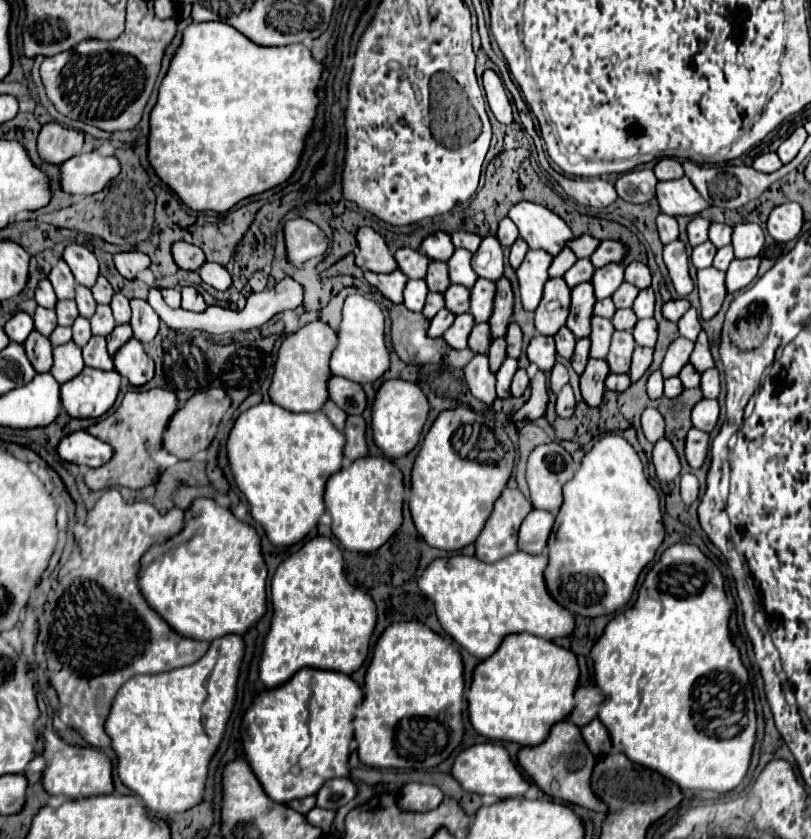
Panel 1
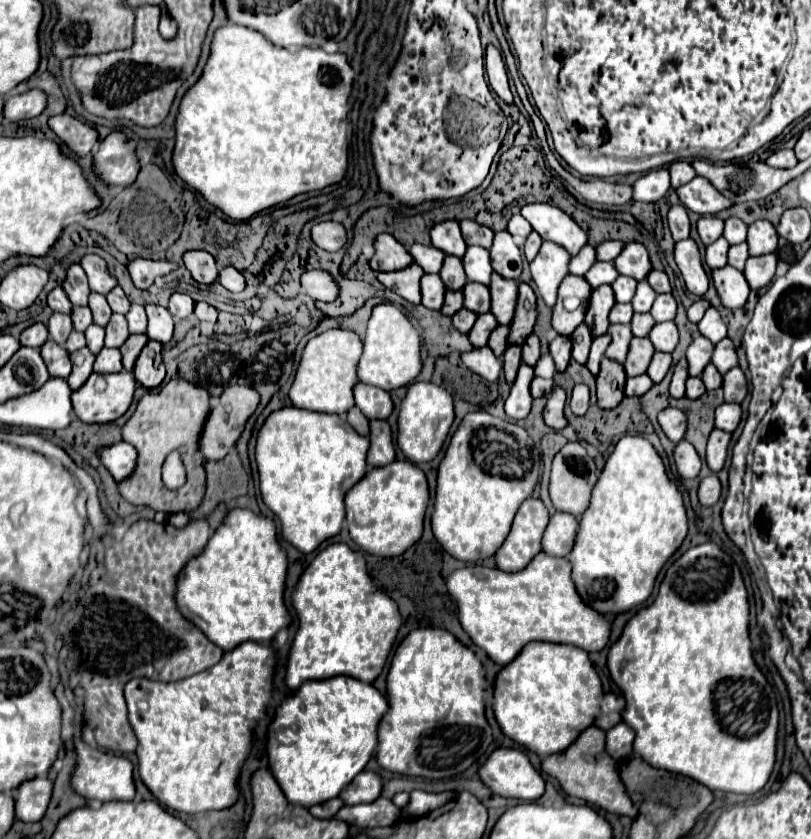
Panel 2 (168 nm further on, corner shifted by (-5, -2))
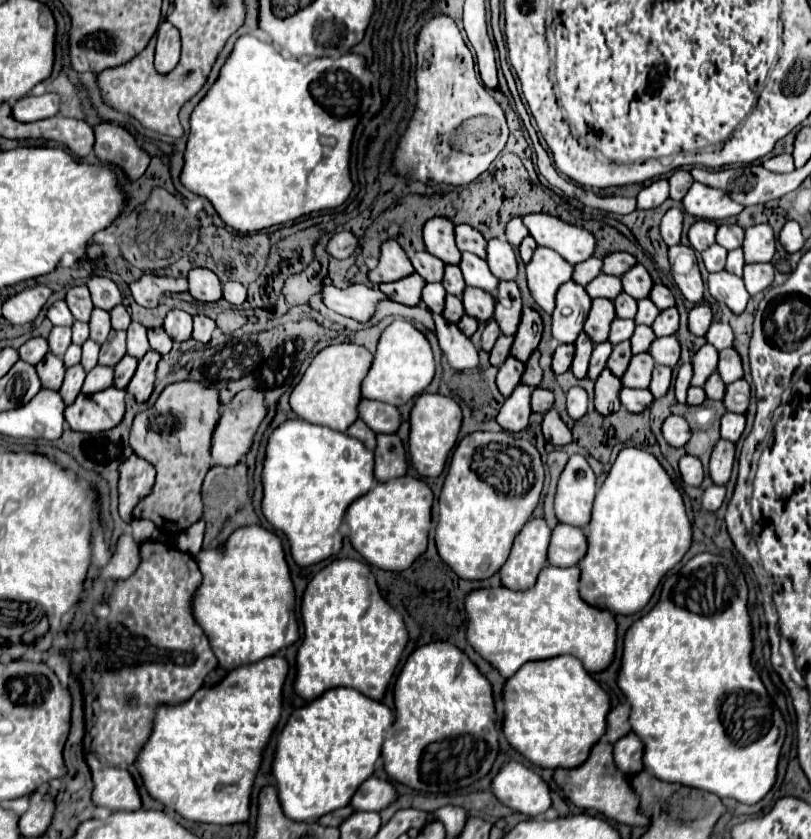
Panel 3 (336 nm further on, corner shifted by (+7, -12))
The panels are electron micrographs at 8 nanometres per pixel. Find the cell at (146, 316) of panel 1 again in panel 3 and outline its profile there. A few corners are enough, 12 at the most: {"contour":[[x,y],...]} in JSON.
{"contour":[[150,329],[150,347],[160,355],[170,353],[172,339],[164,329]]}

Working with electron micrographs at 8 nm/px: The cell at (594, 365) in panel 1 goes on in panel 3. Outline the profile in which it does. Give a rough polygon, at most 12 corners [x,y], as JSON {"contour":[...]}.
{"contour":[[604,369],[596,381],[594,407],[600,415],[620,409],[620,379]]}

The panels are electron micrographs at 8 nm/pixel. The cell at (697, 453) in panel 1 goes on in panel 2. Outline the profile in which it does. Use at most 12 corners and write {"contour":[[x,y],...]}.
{"contour":[[712,429],[706,463],[716,473],[726,463],[730,433]]}

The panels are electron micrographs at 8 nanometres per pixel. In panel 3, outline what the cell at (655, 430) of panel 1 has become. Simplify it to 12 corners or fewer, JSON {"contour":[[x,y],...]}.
{"contour":[[670,415],[662,435],[672,447],[684,447],[690,425],[682,415]]}

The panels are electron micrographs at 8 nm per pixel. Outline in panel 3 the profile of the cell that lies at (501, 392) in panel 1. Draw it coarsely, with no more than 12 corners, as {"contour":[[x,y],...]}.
{"contour":[[518,385],[496,421],[504,431],[524,431],[530,419],[528,385]]}

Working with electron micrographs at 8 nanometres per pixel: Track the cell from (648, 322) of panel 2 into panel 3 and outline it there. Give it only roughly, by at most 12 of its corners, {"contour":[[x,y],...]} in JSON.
{"contour":[[636,325],[632,353],[648,351],[656,335],[648,325]]}

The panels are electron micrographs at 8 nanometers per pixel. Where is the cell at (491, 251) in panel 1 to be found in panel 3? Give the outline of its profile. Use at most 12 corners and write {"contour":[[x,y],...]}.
{"contour":[[506,239],[488,241],[488,265],[500,281],[518,273],[516,251]]}

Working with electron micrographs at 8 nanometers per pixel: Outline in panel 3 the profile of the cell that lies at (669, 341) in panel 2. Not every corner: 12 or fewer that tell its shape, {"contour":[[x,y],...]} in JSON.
{"contour":[[678,337],[656,339],[650,355],[674,367],[680,361]]}

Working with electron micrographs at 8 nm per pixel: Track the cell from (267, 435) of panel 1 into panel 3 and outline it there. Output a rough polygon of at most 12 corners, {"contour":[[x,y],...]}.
{"contour":[[288,419],[268,439],[262,511],[308,567],[342,549],[374,453]]}

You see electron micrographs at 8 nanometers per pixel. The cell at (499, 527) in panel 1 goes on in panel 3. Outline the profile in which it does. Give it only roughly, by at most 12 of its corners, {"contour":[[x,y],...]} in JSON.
{"contour":[[530,519],[500,569],[502,585],[530,589],[548,565],[552,529]]}

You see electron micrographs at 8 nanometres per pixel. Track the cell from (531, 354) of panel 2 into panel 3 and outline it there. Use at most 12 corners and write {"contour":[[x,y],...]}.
{"contour":[[534,351],[528,359],[522,383],[538,387],[542,381],[540,353]]}

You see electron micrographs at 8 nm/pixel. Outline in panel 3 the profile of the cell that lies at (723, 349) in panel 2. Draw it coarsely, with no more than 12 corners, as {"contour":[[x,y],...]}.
{"contour":[[736,349],[720,351],[718,373],[724,383],[744,377]]}

